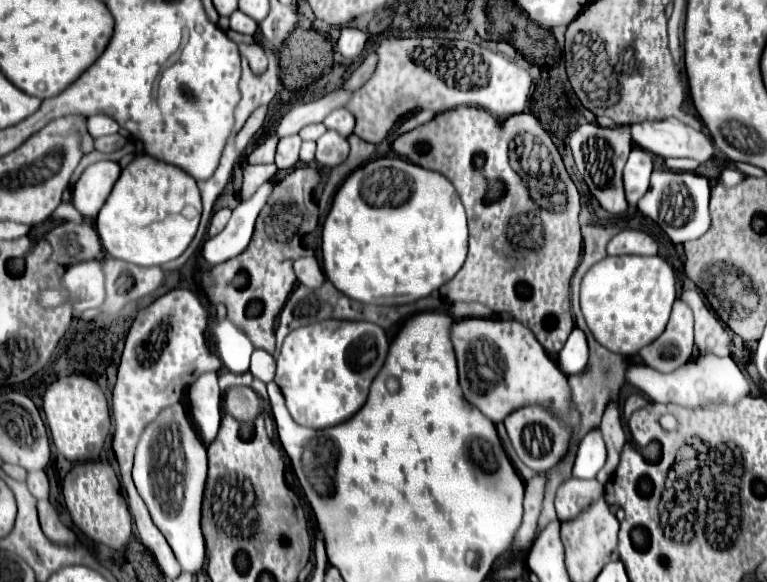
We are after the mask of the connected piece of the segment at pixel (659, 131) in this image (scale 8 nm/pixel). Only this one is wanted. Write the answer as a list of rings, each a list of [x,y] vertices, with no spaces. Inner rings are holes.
[[[678,119],[644,121],[632,125],[632,139],[638,147],[658,157],[692,157],[700,163],[714,155],[714,145],[708,135],[684,125]]]

